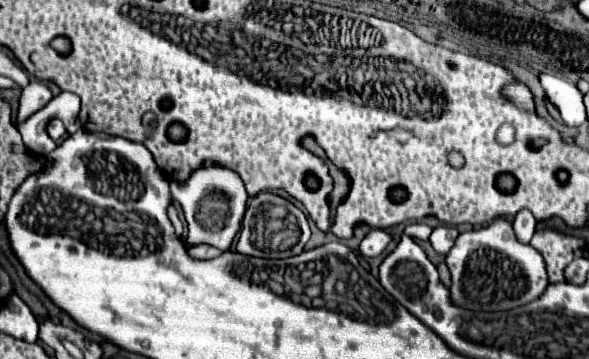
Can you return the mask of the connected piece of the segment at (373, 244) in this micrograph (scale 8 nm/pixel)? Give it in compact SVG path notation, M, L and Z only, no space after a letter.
M370 230L368 236L360 244L360 252L364 256L378 256L386 248L388 242L390 242L390 236L386 232L382 232L382 230Z

